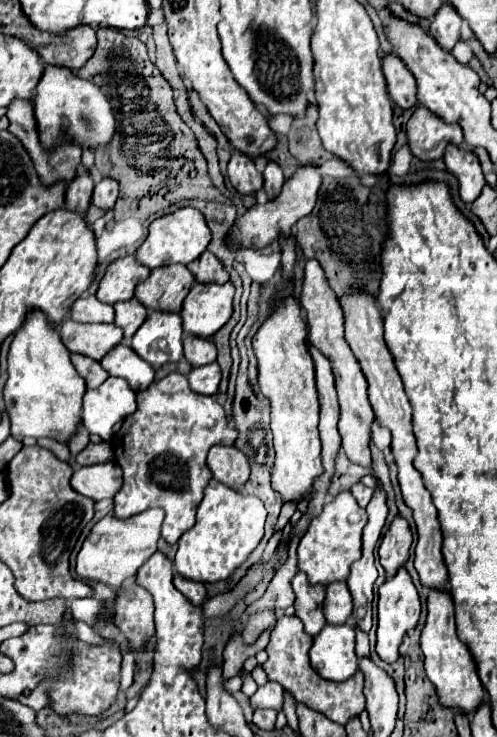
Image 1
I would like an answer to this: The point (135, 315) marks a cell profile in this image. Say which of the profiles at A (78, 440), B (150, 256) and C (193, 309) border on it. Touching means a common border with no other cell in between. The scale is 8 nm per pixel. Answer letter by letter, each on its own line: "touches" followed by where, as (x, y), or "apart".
A: apart
B: apart
C: apart

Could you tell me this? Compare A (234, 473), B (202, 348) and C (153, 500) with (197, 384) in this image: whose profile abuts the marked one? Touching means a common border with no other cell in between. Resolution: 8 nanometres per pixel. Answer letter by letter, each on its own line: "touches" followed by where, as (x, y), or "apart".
A: apart
B: touches (204, 364)
C: touches (195, 391)

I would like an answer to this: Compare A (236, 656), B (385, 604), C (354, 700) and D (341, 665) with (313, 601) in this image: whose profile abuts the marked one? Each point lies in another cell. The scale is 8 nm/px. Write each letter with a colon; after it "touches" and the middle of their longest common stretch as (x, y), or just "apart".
A: apart
B: apart
C: touches (302, 625)
D: touches (320, 630)

